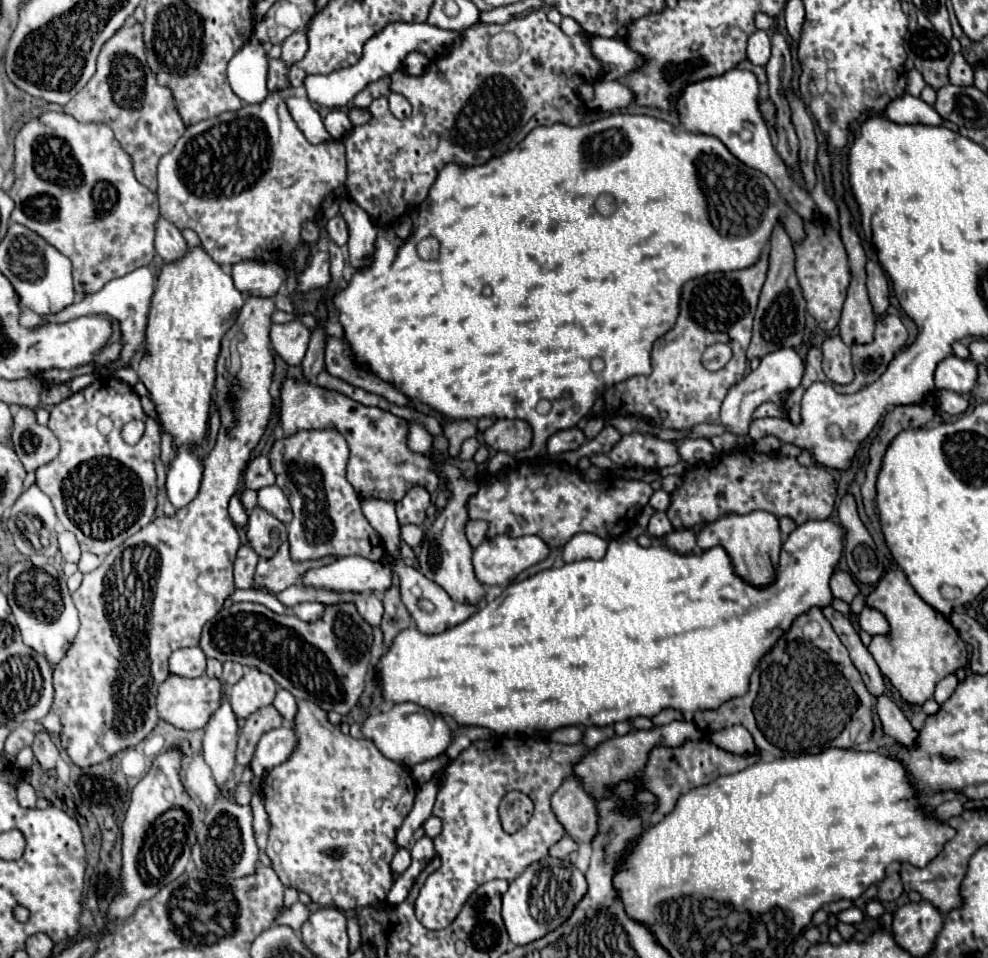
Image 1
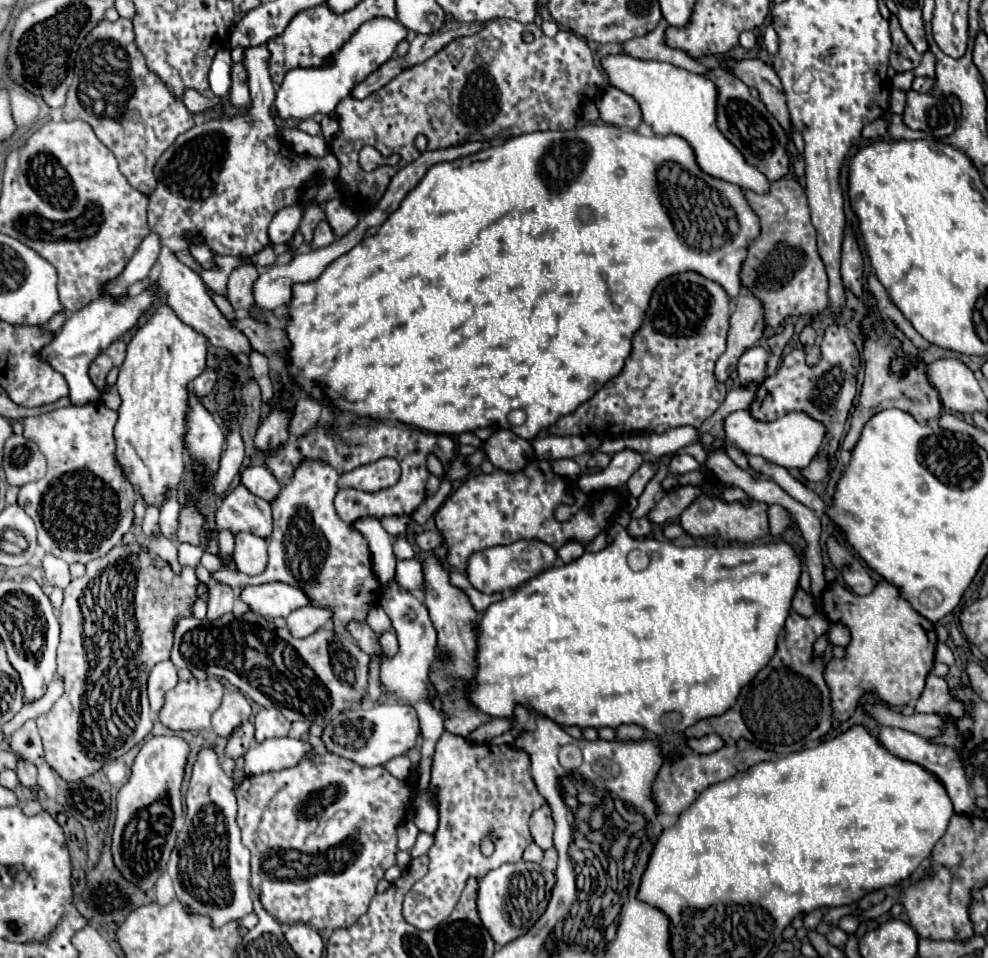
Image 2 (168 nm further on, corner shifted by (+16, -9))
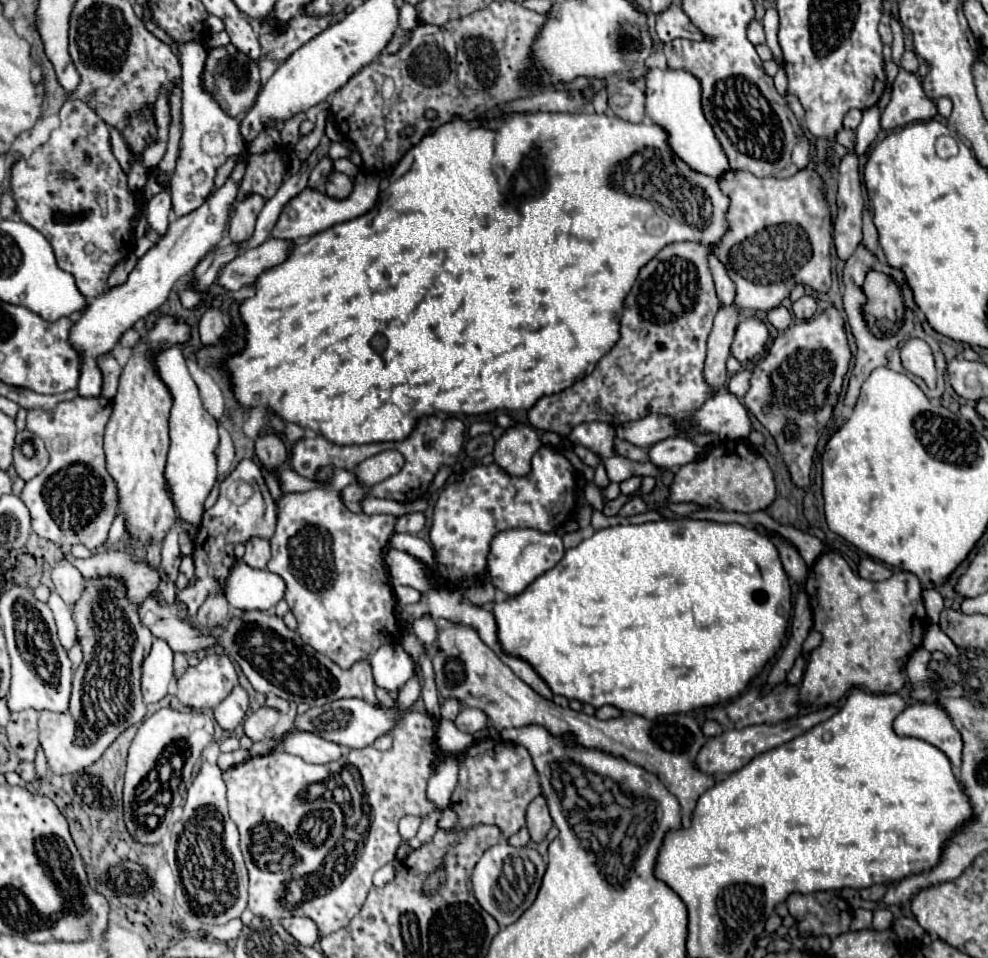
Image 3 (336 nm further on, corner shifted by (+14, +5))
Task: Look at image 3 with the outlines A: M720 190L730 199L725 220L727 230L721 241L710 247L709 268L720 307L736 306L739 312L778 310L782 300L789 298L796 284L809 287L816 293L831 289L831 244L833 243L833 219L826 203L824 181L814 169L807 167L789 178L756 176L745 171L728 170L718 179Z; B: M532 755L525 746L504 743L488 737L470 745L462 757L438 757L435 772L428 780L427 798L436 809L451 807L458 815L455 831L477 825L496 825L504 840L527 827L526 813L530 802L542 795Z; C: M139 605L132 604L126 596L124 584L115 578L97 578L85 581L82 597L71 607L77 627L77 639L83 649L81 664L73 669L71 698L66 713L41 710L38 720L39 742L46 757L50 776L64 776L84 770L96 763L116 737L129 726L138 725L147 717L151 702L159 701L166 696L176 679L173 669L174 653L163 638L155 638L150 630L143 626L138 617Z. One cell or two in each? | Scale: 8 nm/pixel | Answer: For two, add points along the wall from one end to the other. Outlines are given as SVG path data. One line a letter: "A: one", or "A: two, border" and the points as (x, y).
A: two, border (710, 251), (723, 265), (735, 286), (733, 304)
B: two, border (460, 757), (458, 759), (458, 778), (451, 793), (449, 806)
C: two, border (155, 638), (141, 664), (140, 691), (142, 699), (149, 704)

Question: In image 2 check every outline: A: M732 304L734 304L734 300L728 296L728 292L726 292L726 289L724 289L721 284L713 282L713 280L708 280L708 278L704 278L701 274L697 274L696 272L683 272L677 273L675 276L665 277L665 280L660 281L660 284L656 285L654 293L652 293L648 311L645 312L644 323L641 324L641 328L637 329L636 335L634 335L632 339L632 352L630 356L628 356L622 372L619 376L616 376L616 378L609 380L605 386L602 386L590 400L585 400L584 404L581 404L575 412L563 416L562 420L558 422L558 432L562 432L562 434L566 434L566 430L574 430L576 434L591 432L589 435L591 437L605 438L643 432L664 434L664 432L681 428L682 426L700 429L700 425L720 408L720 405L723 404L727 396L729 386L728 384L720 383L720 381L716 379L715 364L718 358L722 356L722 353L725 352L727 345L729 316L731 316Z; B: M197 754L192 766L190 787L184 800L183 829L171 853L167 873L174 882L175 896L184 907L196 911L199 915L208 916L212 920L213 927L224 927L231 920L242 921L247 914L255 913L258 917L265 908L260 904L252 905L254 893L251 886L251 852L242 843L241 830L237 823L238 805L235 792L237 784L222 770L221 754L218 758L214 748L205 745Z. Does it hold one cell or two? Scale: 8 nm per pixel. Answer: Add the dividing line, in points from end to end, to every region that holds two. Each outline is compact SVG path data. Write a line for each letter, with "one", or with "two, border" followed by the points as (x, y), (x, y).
A: one
B: one

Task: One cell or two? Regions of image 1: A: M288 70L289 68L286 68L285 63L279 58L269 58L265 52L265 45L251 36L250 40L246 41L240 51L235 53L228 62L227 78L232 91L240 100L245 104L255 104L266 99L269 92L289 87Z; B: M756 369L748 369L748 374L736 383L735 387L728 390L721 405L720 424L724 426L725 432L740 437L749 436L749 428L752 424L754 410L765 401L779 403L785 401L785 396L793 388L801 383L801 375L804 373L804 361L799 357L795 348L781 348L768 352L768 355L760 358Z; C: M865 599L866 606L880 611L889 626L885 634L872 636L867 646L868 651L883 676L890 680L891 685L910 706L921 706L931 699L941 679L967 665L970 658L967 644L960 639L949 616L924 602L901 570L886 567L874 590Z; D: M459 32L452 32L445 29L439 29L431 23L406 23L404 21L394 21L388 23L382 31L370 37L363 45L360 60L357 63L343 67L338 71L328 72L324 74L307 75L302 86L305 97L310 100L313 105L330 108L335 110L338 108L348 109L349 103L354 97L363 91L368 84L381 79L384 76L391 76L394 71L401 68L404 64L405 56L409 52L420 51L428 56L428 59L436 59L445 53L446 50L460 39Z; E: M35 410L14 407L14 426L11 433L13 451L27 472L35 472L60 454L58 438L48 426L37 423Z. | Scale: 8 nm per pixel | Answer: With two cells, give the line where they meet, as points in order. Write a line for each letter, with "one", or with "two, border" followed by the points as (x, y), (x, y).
A: two, border (268, 57), (265, 86), (269, 91)
B: one
C: one
D: one
E: one

